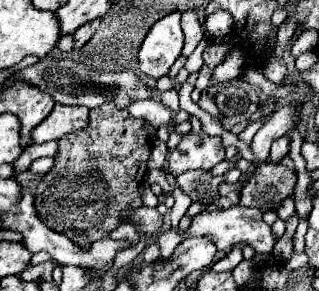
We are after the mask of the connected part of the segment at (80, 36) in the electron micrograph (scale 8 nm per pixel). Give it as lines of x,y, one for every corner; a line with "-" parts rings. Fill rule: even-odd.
95,19
95,21
87,23
87,25
81,25
81,27
73,33
73,37
75,37
75,49
81,49
81,47
93,37
97,25
99,25
99,19

